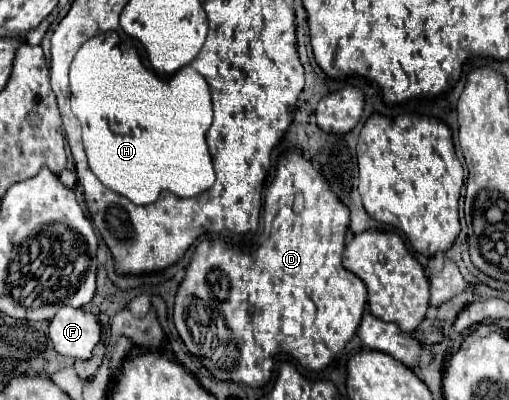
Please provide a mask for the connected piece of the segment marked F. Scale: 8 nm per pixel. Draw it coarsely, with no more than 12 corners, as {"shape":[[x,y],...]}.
{"shape":[[62,306],[48,338],[58,354],[88,360],[100,338],[92,312]]}

